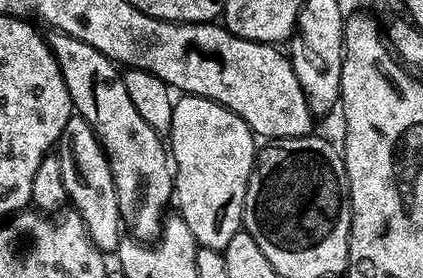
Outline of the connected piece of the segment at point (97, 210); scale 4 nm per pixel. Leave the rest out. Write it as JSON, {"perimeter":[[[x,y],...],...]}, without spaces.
{"perimeter":[[[76,114],[69,117],[59,141],[59,157],[62,166],[63,186],[68,203],[77,209],[87,226],[87,234],[99,251],[112,253],[123,239],[123,225],[119,214],[119,198],[115,190],[109,160],[101,149],[97,135],[84,118]]]}

